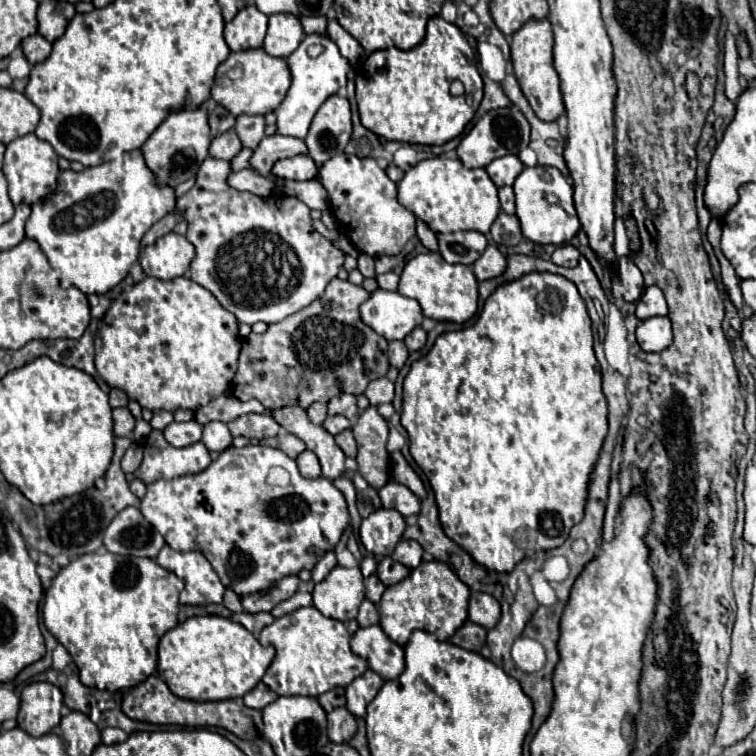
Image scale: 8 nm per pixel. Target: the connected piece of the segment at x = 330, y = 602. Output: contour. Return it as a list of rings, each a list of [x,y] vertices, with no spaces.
[[[337,565],[321,583],[315,585],[313,589],[313,605],[325,615],[325,617],[331,617],[331,619],[337,619],[337,621],[351,621],[357,617],[357,609],[361,605],[361,601],[365,599],[365,585],[363,585],[363,575],[359,571],[359,567],[341,567]]]

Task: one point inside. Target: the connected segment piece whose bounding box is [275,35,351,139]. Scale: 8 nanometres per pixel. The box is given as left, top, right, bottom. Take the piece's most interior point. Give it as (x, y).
(312, 80)

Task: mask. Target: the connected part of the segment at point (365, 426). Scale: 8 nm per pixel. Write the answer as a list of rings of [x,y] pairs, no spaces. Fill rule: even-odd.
[[[371,405],[367,407],[357,423],[353,425],[353,435],[359,447],[357,463],[361,477],[375,489],[381,489],[389,481],[389,453],[385,449],[389,425]]]

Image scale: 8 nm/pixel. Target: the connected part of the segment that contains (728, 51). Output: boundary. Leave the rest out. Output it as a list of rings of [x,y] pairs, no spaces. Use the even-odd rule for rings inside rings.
[[[731,31],[725,33],[725,93],[731,101],[735,101],[741,93],[739,85],[739,71],[737,71],[737,47],[735,47],[735,37]]]

